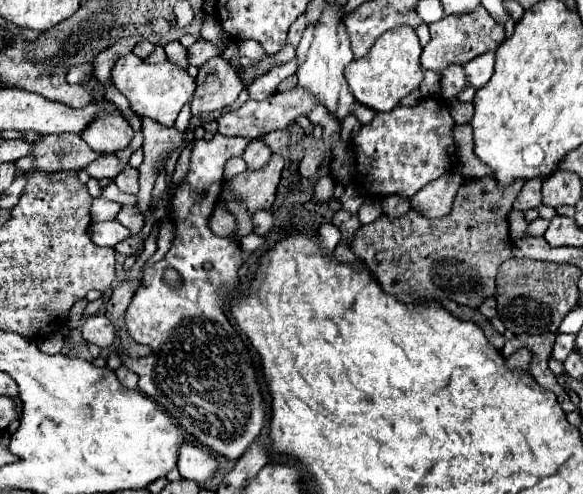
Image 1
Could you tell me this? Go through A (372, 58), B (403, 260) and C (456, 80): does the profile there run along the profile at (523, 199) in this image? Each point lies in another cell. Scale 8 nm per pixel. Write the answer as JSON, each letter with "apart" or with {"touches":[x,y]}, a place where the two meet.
{"A":"apart","B":{"touches":[517,195]},"C":"apart"}

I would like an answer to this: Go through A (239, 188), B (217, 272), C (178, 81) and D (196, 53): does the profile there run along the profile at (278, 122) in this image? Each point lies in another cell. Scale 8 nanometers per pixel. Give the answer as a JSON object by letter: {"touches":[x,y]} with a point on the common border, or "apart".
{"A":"apart","B":{"touches":[233,136]},"C":"apart","D":"apart"}

